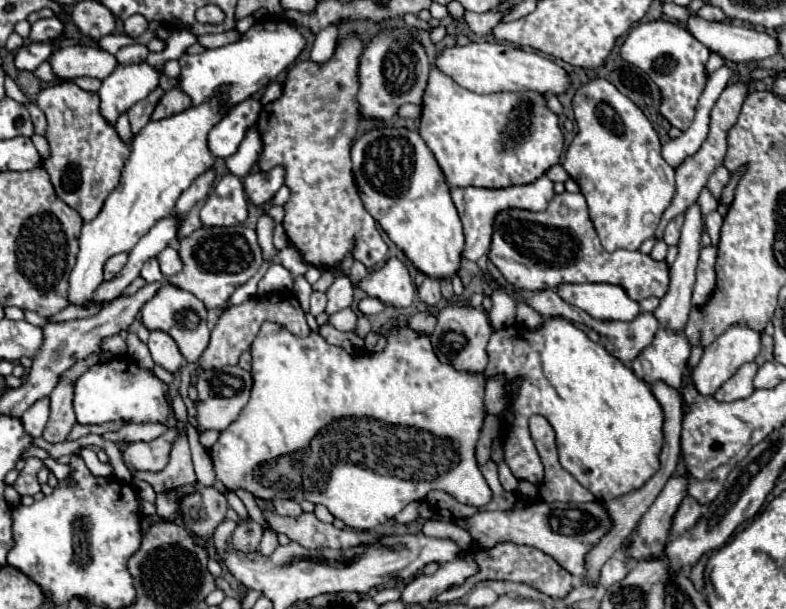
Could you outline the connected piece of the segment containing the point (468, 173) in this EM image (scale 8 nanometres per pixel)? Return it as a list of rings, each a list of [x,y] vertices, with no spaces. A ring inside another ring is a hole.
[[[438,69],[430,71],[428,87],[424,91],[420,135],[436,155],[450,187],[472,185],[472,187],[502,189],[532,183],[540,175],[544,175],[552,165],[556,165],[564,151],[564,135],[560,129],[558,115],[548,109],[544,95],[538,95],[536,91],[516,91],[516,93],[504,91],[504,93],[478,95],[474,91],[460,87]]]

